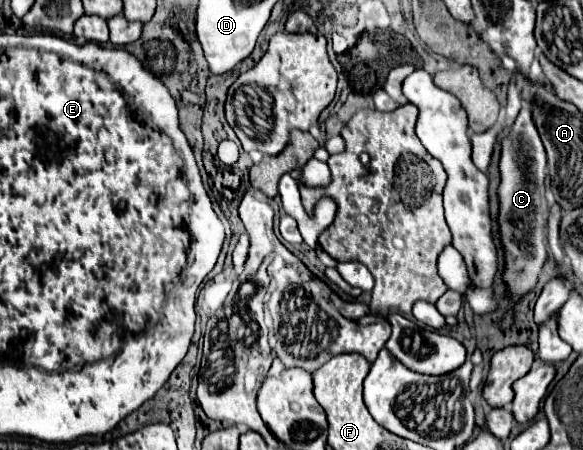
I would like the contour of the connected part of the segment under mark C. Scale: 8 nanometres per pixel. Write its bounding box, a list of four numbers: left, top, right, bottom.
[499,107,549,305]

